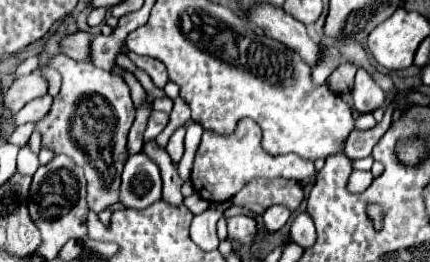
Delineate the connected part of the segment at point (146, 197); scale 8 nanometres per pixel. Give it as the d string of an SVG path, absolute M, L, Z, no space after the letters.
M143 152L129 156L123 170L121 204L141 210L157 200L161 200L159 166Z

